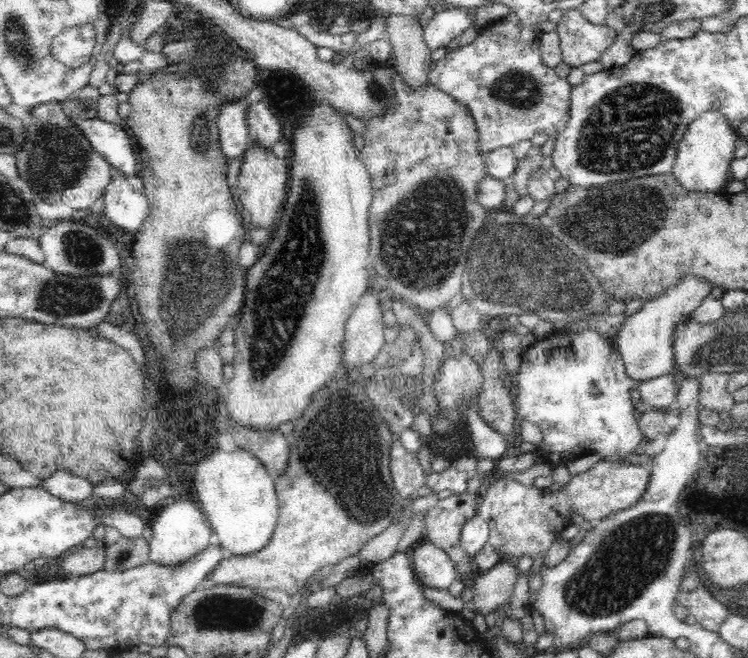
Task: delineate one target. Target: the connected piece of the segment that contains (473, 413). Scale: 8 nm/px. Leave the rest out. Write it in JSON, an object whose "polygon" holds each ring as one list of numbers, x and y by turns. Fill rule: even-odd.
{"polygon":[[476,404,476,410,470,410,468,414,468,422,472,424,470,438,476,446,476,458,500,460,508,448,508,443,502,434,498,434,484,422,479,413,479,405]]}

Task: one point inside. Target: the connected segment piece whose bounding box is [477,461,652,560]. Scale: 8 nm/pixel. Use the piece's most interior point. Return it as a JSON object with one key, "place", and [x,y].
{"place":[524,521]}

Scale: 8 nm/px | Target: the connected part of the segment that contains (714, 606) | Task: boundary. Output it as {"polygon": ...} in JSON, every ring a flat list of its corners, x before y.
{"polygon":[[698,586,690,592,678,591,675,602,686,606,698,624,716,633,728,613,732,612,732,609,720,602,706,586]]}

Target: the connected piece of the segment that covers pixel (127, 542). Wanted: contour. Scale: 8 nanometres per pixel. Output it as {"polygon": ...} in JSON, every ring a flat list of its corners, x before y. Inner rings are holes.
{"polygon":[[120,537,112,546,105,547,106,560,103,570,108,572,124,572,130,568,144,566,149,559,149,544,144,537]]}

